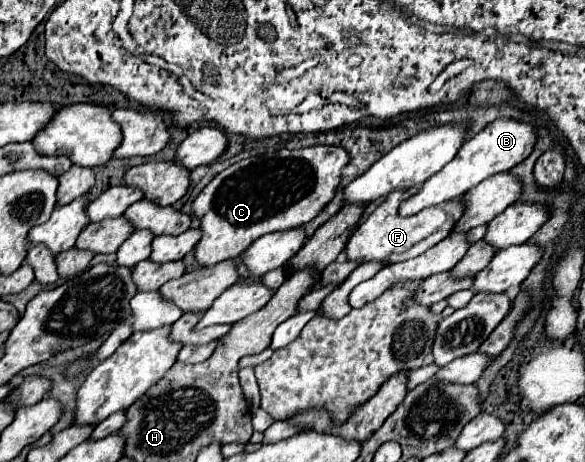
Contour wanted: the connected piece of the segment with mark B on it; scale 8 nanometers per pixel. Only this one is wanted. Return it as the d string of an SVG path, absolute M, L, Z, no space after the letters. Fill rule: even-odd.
M514 119L492 121L478 135L468 139L464 143L464 147L460 147L458 155L456 155L456 159L452 159L452 163L444 165L436 175L432 175L432 179L426 179L420 189L416 189L406 201L402 201L402 205L398 207L398 215L408 217L426 207L434 207L444 201L458 199L464 195L464 191L476 187L484 179L488 179L496 173L502 173L502 171L510 171L516 163L524 161L530 155L534 141L536 141L536 135L534 135L532 125L526 125L526 123L520 123Z

